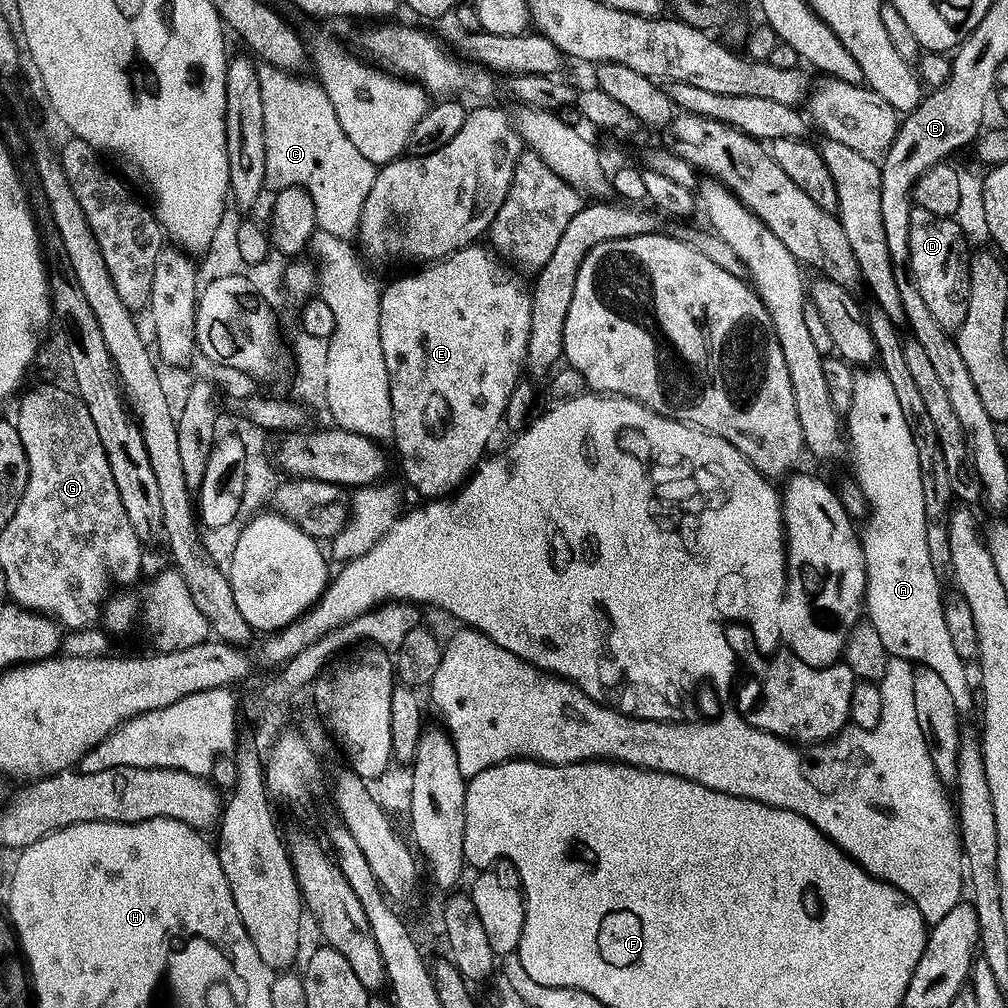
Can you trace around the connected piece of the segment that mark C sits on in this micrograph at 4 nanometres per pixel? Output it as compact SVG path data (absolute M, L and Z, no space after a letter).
M261 63L256 69L262 90L262 114L266 118L266 178L269 189L279 190L300 185L313 198L316 210L316 227L326 234L334 234L349 242L357 239L360 230L362 208L370 186L374 186L377 165L371 164L346 138L346 130L334 114L334 106L315 79L303 80L303 75L284 72L272 64Z

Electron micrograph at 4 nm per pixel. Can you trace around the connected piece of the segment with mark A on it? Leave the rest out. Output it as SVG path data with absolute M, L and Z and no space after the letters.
M860 370L855 373L853 382L853 405L846 415L846 439L850 445L850 457L856 463L856 480L872 507L864 528L862 524L862 543L866 578L868 585L864 591L867 619L882 637L889 657L897 660L910 660L913 665L934 670L948 692L954 697L957 712L967 714L972 708L974 684L968 681L969 665L954 650L953 639L946 628L943 617L945 597L942 587L934 576L933 563L930 562L927 545L927 520L925 499L922 490L922 473L919 470L918 451L914 437L907 425L909 413L904 413L905 401L898 401L890 378L881 371Z

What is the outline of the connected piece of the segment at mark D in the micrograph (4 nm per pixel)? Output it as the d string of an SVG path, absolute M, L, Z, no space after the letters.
M913 207L910 214L910 258L908 263L912 281L918 286L930 314L938 326L955 330L962 326L968 309L968 282L966 279L966 252L964 236L955 219L936 217L920 207Z

